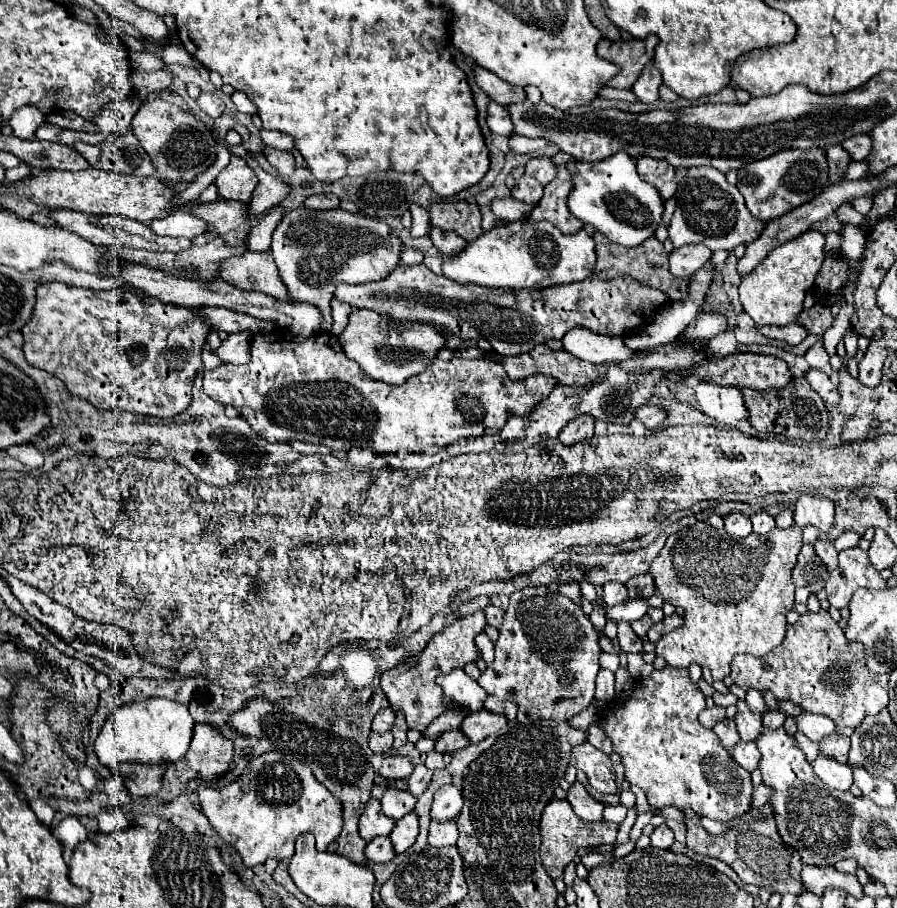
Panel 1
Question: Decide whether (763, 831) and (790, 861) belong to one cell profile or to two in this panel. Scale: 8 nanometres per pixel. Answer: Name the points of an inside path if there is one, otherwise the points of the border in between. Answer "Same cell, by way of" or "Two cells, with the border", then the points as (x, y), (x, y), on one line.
Same cell, by way of (774, 836)

